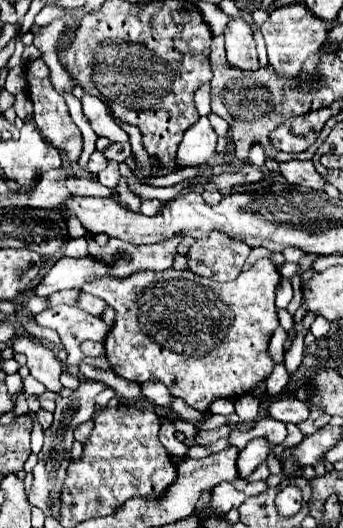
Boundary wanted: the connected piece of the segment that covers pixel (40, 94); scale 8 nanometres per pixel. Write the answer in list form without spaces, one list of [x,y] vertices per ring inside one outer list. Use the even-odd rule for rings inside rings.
[[[30,62],[26,66],[26,72],[28,72],[28,96],[34,102],[34,122],[42,138],[46,138],[46,142],[50,142],[54,148],[62,150],[70,162],[78,162],[82,154],[82,134],[80,128],[72,122],[64,98],[52,86],[48,66],[44,62]]]

